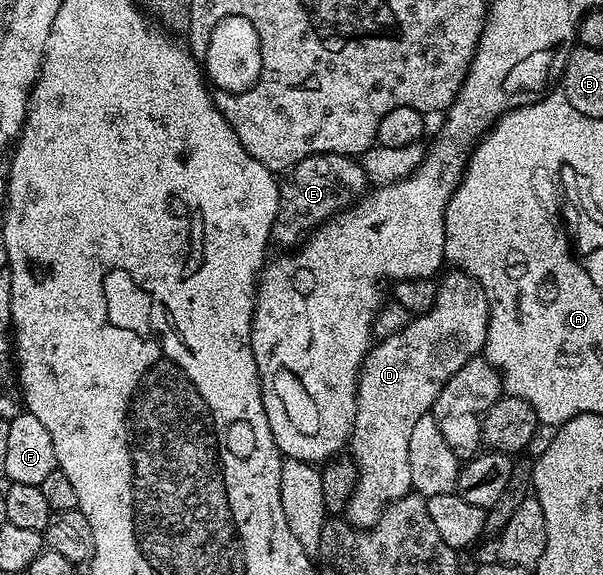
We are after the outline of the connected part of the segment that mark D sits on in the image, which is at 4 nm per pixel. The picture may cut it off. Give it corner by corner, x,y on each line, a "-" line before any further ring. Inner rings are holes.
463,272
445,273
439,279
437,296
427,313
413,317
409,326
389,336
385,342
377,341
364,357
360,378
356,381
356,415
352,421
350,453
356,462
359,481
349,496
346,521
349,526
367,528
380,519
389,502
406,496
412,490
410,480
410,428
423,414
429,413
438,400
438,392
466,364
477,357
486,344
488,331
488,301
482,288
470,275

